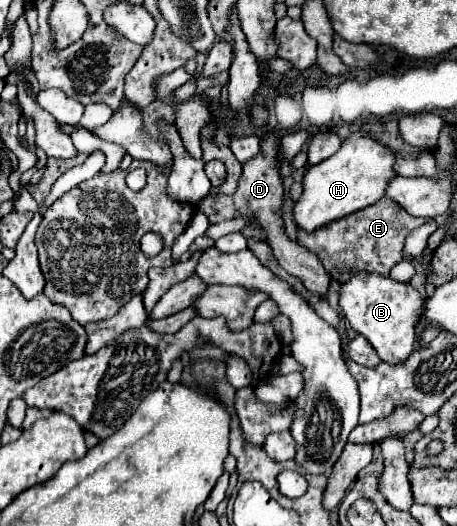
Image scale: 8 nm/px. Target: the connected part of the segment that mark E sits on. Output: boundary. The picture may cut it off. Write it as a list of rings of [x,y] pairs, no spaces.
[[[381,198],[379,202],[357,210],[341,220],[335,220],[311,234],[299,230],[297,242],[309,252],[313,252],[325,266],[327,274],[331,274],[331,278],[337,282],[345,282],[351,270],[369,270],[389,276],[391,268],[403,260],[403,246],[407,234],[425,222],[429,220],[415,218],[401,210],[401,206],[397,206],[395,202],[389,202],[389,198]]]

